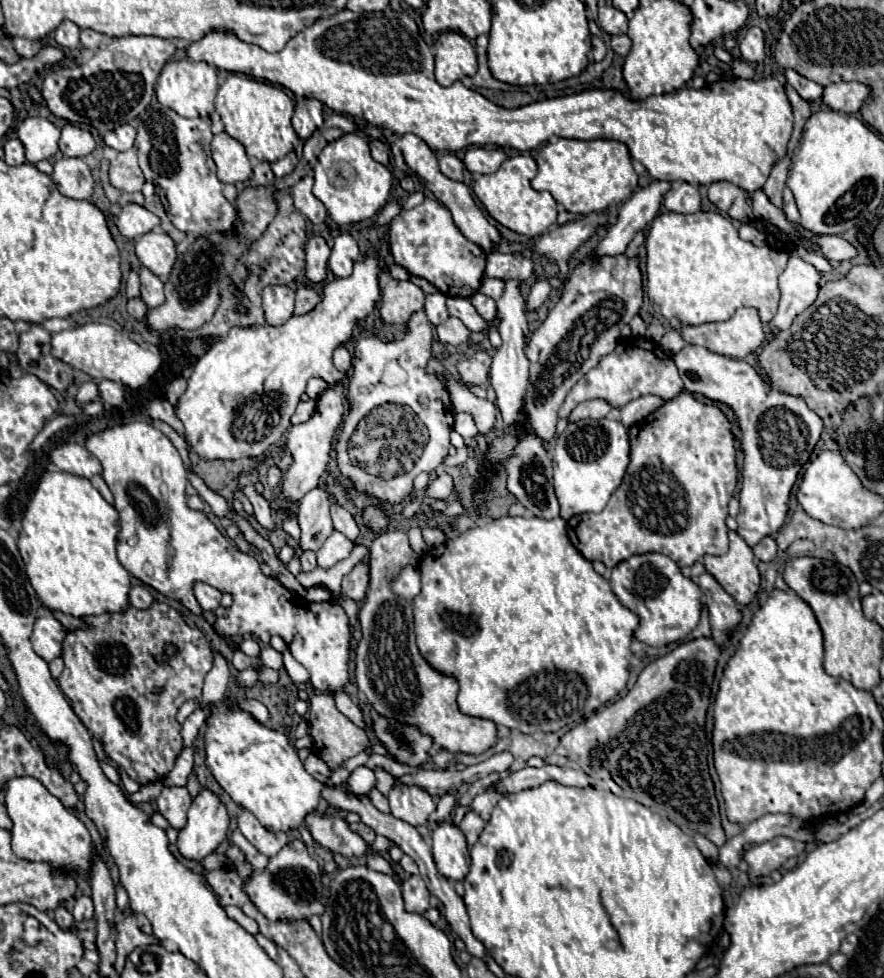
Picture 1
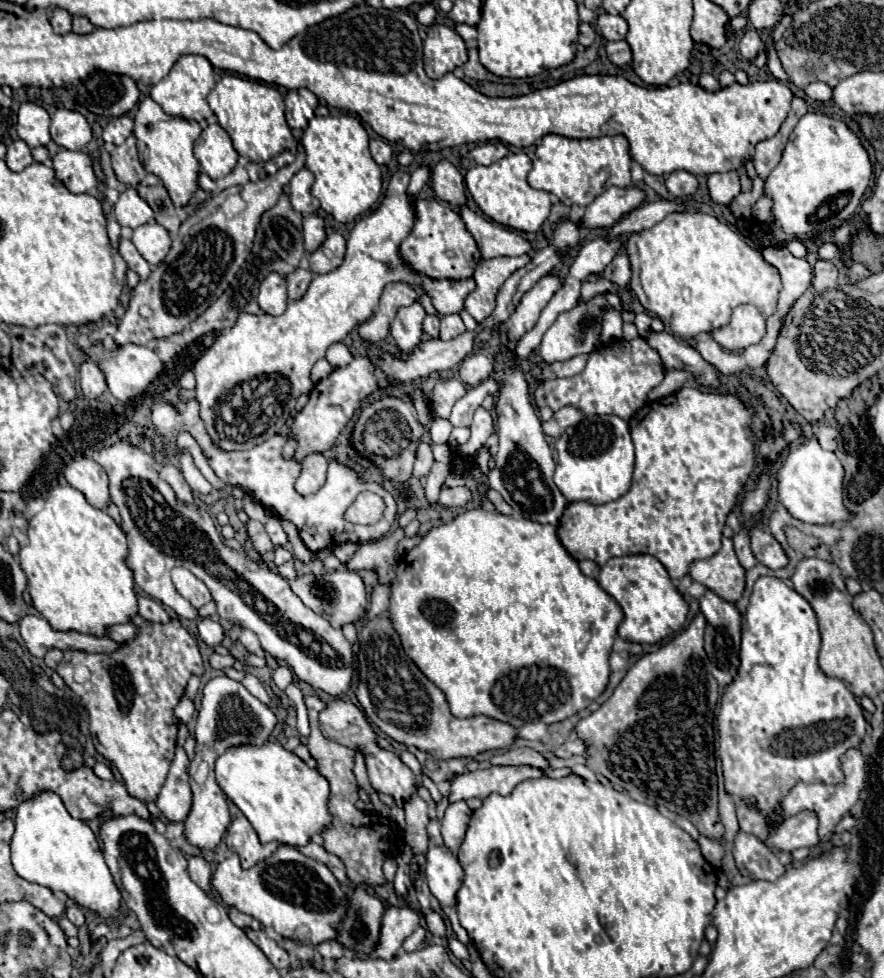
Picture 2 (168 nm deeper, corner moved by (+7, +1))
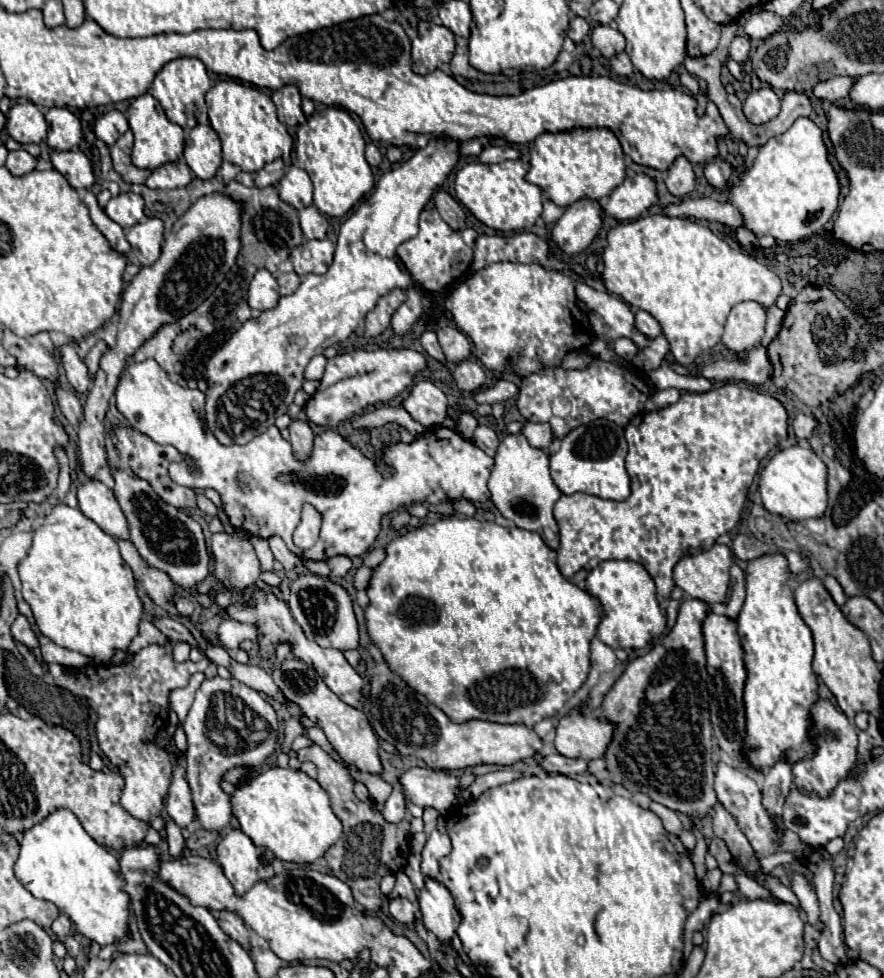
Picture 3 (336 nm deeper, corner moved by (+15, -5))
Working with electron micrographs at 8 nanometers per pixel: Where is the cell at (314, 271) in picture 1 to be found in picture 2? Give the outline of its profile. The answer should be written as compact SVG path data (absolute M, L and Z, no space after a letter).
M308 216L304 218L304 250L312 254L320 244L326 240L324 232L324 220L318 216Z

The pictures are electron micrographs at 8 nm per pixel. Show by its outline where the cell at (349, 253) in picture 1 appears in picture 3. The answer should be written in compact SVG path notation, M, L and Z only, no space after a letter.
M324 238L324 240L306 240L304 244L292 248L290 260L294 264L294 272L298 276L304 274L324 274L328 266L332 264L334 256L334 242Z

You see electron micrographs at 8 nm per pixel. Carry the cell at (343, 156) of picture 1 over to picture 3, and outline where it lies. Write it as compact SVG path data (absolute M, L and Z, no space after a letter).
M328 106L320 112L314 112L296 132L296 162L302 170L308 170L308 176L314 184L314 206L326 214L326 216L344 216L354 204L358 204L372 188L374 188L374 176L372 170L364 158L364 136L360 132L360 126L354 122L354 118L342 110Z

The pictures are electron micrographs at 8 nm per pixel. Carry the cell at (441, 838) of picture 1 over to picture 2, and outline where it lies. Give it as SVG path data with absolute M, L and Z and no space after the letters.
M430 846L426 852L424 878L430 892L440 900L442 906L452 906L456 902L456 892L464 880L464 870L456 856L444 846Z

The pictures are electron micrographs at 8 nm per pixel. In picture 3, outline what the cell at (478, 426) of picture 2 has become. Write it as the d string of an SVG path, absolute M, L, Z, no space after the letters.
M478 426L474 432L474 442L488 454L494 456L496 454L496 446L500 444L500 436L496 434L494 428L490 426Z

